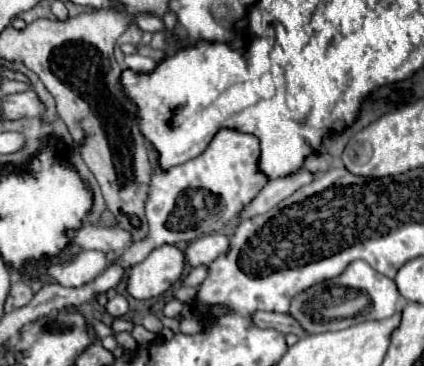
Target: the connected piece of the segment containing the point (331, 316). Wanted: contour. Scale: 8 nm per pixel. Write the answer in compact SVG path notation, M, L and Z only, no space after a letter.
M355 260L347 266L347 270L341 276L329 282L321 282L309 288L305 294L295 296L289 314L297 318L309 334L319 334L329 330L343 330L359 322L387 320L395 314L397 306L399 306L399 290L395 286L395 280L379 274L367 262Z

